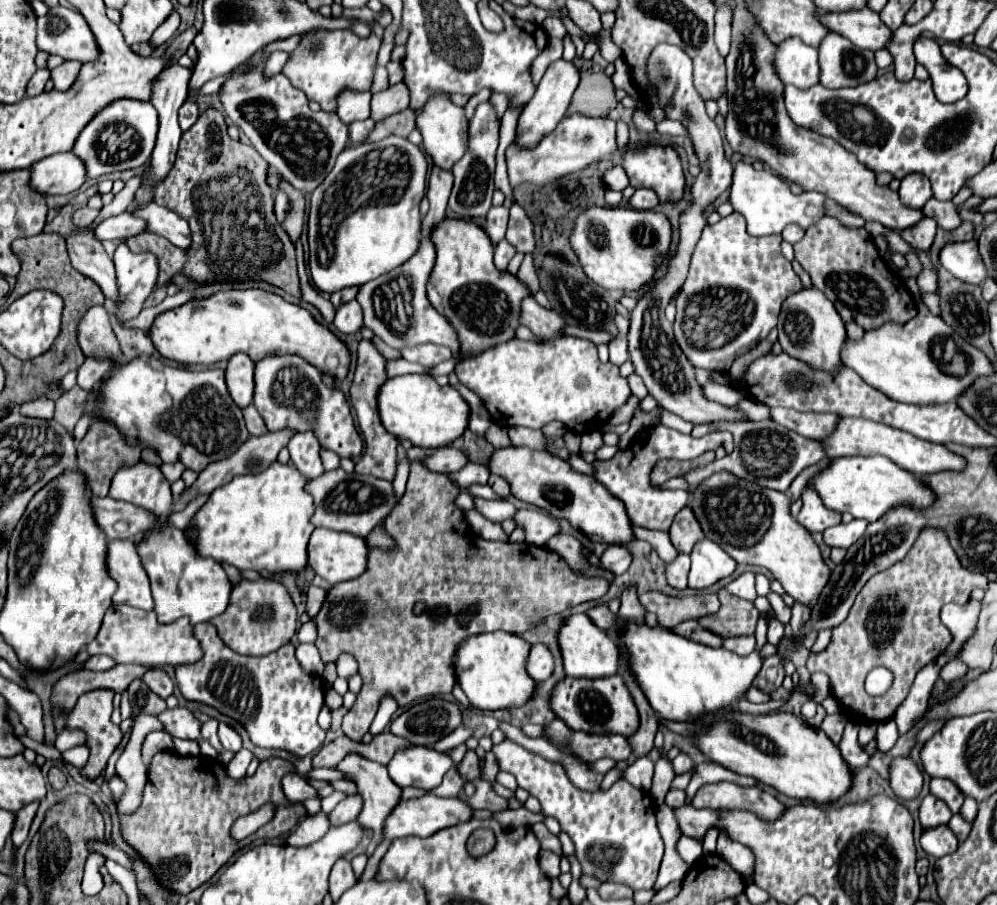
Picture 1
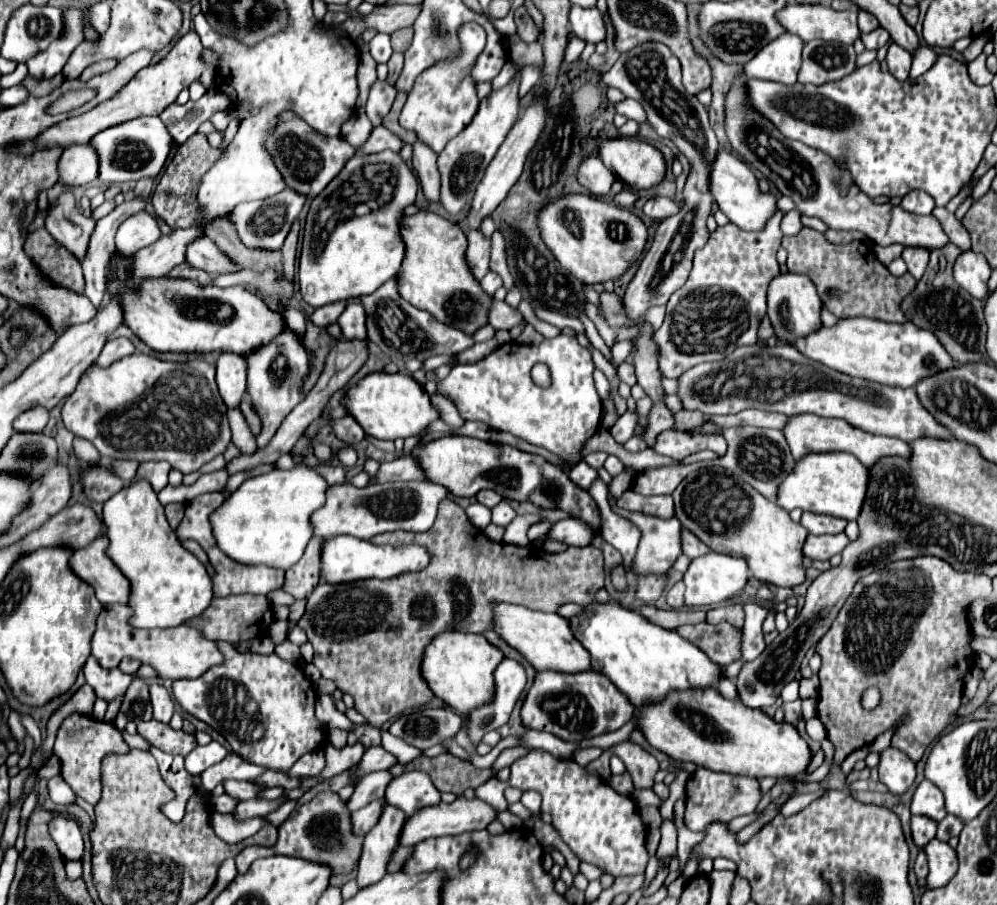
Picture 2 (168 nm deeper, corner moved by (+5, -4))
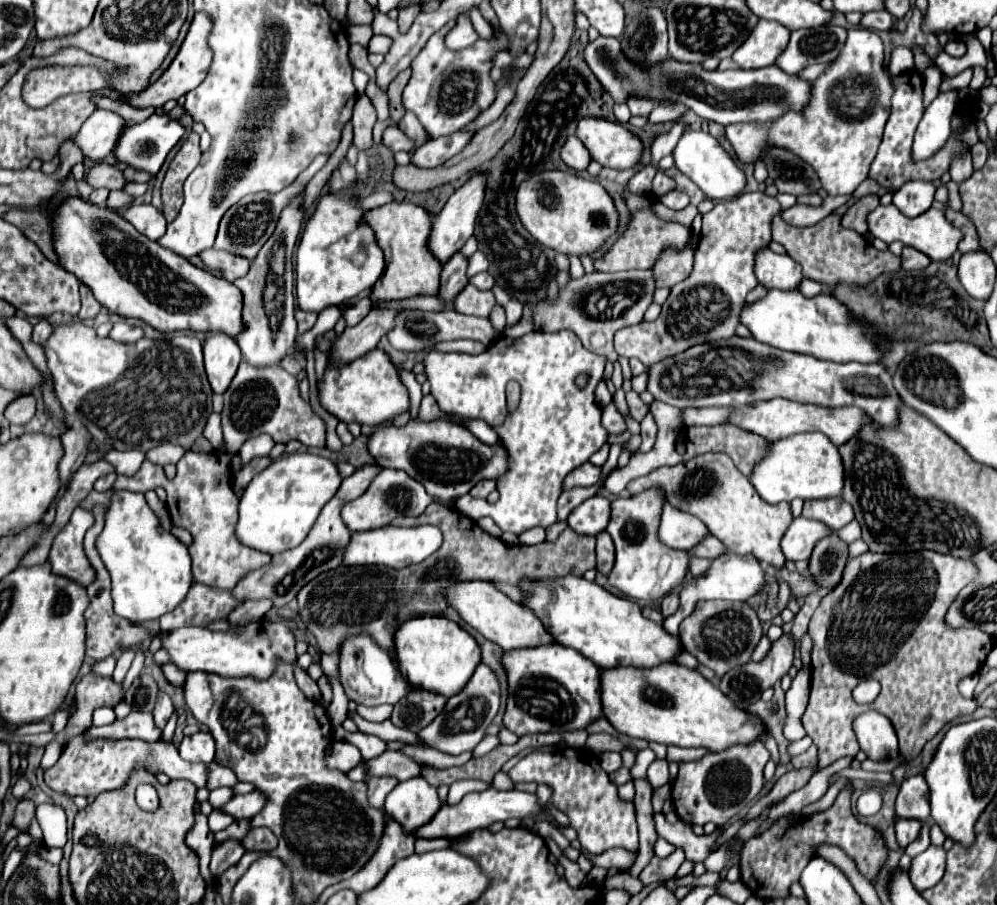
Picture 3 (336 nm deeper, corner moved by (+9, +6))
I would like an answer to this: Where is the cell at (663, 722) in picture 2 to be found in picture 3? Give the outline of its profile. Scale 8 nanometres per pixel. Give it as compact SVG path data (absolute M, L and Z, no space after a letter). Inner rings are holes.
M677 663L651 669L617 667L601 673L601 703L611 725L629 737L677 747L705 747L721 753L735 745L763 741L767 725L753 713L739 709L717 685L701 673Z

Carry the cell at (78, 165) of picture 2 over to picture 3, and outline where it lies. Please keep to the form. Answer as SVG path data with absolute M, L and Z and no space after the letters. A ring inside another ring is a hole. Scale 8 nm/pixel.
M97 109L79 129L73 143L81 149L85 159L93 163L103 161L115 147L119 129L123 129L125 119L109 109Z

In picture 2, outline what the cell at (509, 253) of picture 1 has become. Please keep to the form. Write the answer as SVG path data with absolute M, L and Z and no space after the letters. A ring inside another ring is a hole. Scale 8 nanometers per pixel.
M487 273L483 279L481 279L481 285L483 285L483 291L487 291L487 295L491 295L493 297L493 293L503 285L503 281L501 281L501 277L497 275L497 273Z

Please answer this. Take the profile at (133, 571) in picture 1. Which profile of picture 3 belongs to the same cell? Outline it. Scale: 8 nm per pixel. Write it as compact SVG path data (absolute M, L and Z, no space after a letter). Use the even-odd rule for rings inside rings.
M77 507L69 523L55 537L49 553L53 573L69 577L85 587L91 585L97 577L93 565L89 563L83 551L83 537L93 523L95 523L95 517L91 515L91 511Z

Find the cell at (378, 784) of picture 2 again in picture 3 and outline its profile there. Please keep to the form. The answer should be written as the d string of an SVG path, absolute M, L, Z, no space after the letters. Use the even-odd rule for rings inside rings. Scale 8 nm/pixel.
M385 751L379 757L367 759L367 779L371 777L395 777L397 781L407 781L419 775L419 763L399 751Z

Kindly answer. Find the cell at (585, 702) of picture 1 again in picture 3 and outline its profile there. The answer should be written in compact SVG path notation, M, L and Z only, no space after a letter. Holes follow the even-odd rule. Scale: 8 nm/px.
M559 643L507 651L503 665L509 677L509 699L503 725L515 735L527 733L565 733L585 729L603 715L601 705L601 671L599 667Z

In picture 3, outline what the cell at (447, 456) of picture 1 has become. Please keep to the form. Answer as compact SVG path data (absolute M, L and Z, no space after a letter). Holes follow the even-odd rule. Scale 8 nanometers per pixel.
M365 463L361 467L355 469L353 475L345 477L341 487L337 489L337 493L331 497L331 501L321 509L313 529L309 531L309 535L305 537L303 543L299 543L295 549L289 549L289 551L283 551L283 553L277 553L273 555L273 561L271 565L259 569L257 573L249 573L243 581L239 581L239 585L233 589L235 597L239 597L241 601L247 601L247 599L263 599L263 597L271 597L273 599L273 605L275 607L283 607L287 605L291 599L297 597L299 589L303 589L303 585L307 585L311 579L315 579L317 575L321 575L323 571L329 571L329 569L335 569L337 565L341 565L341 555L343 555L343 545L347 545L349 537L351 537L351 531L345 529L341 517L339 517L339 511L341 507L351 501L351 499L357 499L359 495L365 493L365 489L371 485L371 481L379 475L383 467L377 465L377 463Z

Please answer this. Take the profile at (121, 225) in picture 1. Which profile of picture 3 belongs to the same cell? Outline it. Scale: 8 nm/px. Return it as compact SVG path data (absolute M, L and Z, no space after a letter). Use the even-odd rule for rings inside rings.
M133 203L129 205L127 209L119 211L119 215L129 221L141 235L157 241L161 235L163 235L163 229L167 227L167 221L163 217L161 211L157 211L153 205L147 205L147 203Z

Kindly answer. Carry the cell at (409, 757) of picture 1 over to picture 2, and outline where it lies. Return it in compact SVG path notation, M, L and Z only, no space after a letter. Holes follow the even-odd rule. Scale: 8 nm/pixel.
M411 771L407 775L395 777L387 787L387 803L395 803L407 817L423 807L441 803L441 793L431 783L429 775L423 771Z

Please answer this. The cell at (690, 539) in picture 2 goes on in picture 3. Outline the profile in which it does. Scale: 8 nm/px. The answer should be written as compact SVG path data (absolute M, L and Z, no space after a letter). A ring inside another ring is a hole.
M707 535L707 537L703 537L701 543L697 543L697 545L691 549L691 553L697 555L697 557L711 559L711 557L717 557L719 553L725 553L725 549L723 549L723 543L721 543L717 537Z

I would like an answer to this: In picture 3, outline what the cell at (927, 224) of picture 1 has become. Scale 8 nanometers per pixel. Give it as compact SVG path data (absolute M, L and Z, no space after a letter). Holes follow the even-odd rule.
M903 247L901 259L903 259L903 269L907 269L907 271L909 269L923 269L923 267L927 267L931 263L931 259L925 253L921 253L921 251L913 249L913 247Z

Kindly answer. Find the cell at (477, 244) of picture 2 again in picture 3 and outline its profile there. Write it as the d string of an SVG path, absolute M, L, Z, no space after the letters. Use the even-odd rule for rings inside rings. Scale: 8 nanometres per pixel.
M463 253L453 255L445 263L445 267L441 271L441 287L439 287L439 297L443 301L455 299L461 293L461 289L469 283L467 267L469 267L469 259Z

